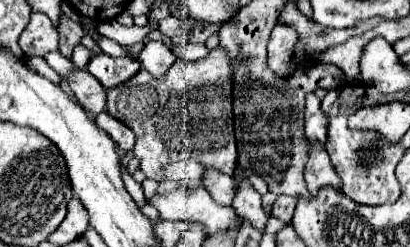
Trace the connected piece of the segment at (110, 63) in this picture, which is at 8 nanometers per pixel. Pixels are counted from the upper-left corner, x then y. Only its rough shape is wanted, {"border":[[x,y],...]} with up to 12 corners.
{"border":[[101,53],[87,69],[105,89],[129,81],[141,65]]}

